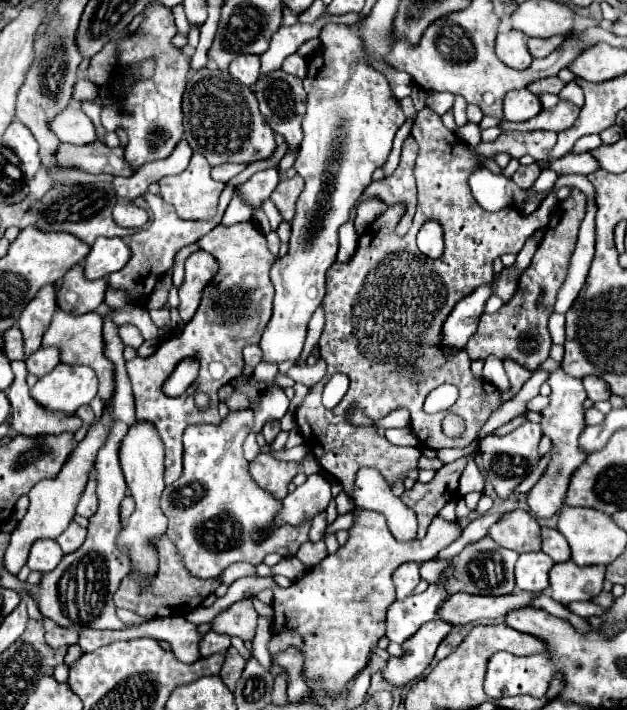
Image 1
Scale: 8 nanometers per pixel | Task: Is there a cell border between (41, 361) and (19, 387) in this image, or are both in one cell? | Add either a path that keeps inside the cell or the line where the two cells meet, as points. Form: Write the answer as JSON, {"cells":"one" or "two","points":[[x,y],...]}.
{"cells":"two","points":[[26,359],[28,374],[37,376],[39,379]]}

